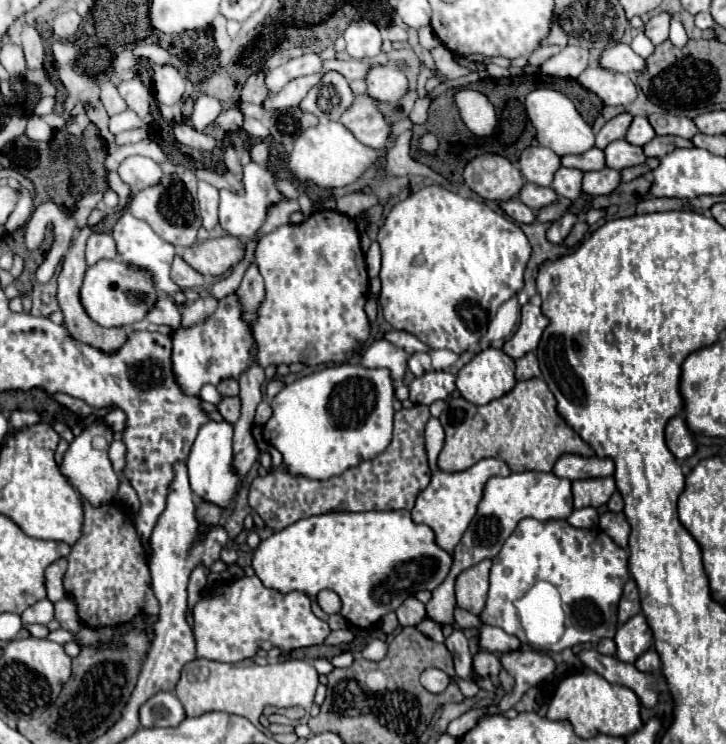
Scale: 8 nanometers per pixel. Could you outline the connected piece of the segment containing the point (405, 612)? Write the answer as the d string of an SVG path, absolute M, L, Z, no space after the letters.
M407 597L395 613L397 613L397 619L403 627L419 625L425 619L425 605L417 597Z

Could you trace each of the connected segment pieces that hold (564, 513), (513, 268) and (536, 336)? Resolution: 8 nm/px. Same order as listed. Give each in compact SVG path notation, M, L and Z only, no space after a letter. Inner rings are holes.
M523 471L511 473L507 477L491 477L483 489L483 497L477 507L477 519L471 521L467 531L463 533L459 545L453 551L453 565L445 581L433 589L433 597L427 603L427 615L437 623L453 623L453 609L455 609L455 595L453 585L461 571L477 565L483 559L493 559L507 537L513 533L517 523L525 517L533 517L539 521L553 521L553 519L567 519L573 511L573 495L571 495L571 481L559 479L553 473L539 473L539 471Z
M431 185L431 187L423 187L419 189L417 193L409 195L405 201L397 203L389 215L385 217L385 223L381 225L379 229L379 235L377 235L377 241L379 241L379 247L381 247L381 255L383 255L383 263L381 263L381 273L379 273L379 279L381 279L381 295L379 295L379 303L381 303L381 309L383 309L383 317L387 323L391 323L395 329L399 331L407 331L411 335L415 335L419 341L423 341L429 349L449 349L453 353L463 353L467 351L469 345L477 343L485 331L487 331L487 325L491 321L491 317L495 317L497 309L509 301L513 295L517 295L521 289L523 289L523 271L525 271L525 265L529 261L529 255L531 255L531 245L525 237L525 233L515 225L511 223L509 217L505 217L503 213L497 213L497 211L491 211L485 203L479 203L475 199L467 199L467 197L461 197L461 195L455 195L439 185Z
M523 305L521 307L521 323L517 327L517 331L513 333L513 337L509 341L505 341L503 351L513 357L519 359L525 353L533 351L541 339L541 333L547 327L547 317L541 313L541 309L537 305Z

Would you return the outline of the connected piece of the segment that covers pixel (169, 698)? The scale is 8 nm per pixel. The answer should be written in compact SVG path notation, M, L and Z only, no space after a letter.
M161 691L141 705L139 717L143 727L175 727L185 719L185 709L171 691Z

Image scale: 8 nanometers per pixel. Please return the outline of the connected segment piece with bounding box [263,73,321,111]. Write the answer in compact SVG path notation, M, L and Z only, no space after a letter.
M321 73L309 75L309 77L299 77L287 83L277 94L270 94L263 101L263 109L283 110L293 106L298 106L299 101L307 95L307 91L321 79Z

